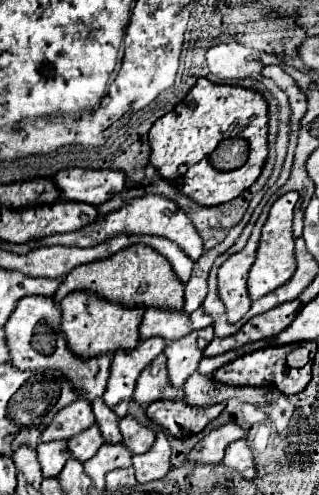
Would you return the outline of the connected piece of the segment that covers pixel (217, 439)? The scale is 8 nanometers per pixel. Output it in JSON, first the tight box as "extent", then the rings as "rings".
{"extent":[188,423,246,463],"rings":[[[226,423],[218,429],[212,429],[202,441],[198,441],[196,447],[190,451],[188,459],[196,463],[220,463],[224,459],[226,447],[242,437],[246,437],[246,431],[240,425]]]}

